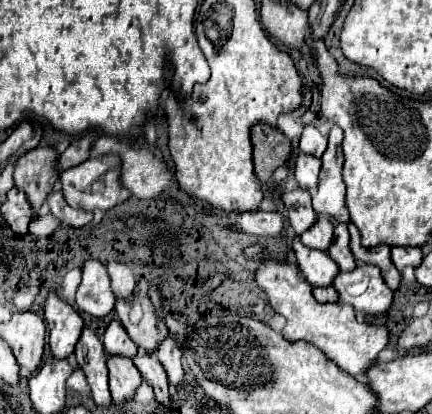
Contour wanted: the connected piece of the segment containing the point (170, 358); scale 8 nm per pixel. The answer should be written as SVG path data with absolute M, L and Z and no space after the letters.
M168 335L164 341L160 341L156 355L158 355L158 361L164 365L164 369L168 373L168 381L172 385L178 385L184 379L184 369L182 369L182 359L180 359L182 351L176 345L172 335Z

